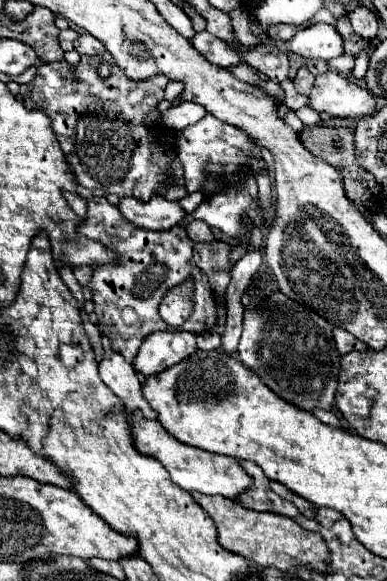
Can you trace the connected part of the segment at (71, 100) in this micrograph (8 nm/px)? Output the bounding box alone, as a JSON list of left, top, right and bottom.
[19,55,175,201]

